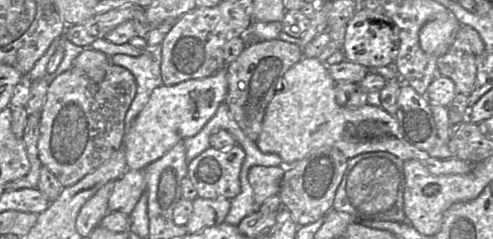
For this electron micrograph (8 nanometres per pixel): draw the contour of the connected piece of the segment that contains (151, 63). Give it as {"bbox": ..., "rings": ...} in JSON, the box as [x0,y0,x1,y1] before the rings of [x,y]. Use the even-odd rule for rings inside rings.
{"bbox":[110,46,163,132],"rings":[[[162,46],[147,47],[138,57],[116,54],[110,62],[128,69],[137,83],[136,95],[126,113],[126,132],[147,104],[153,90],[163,85],[161,76]]]}

